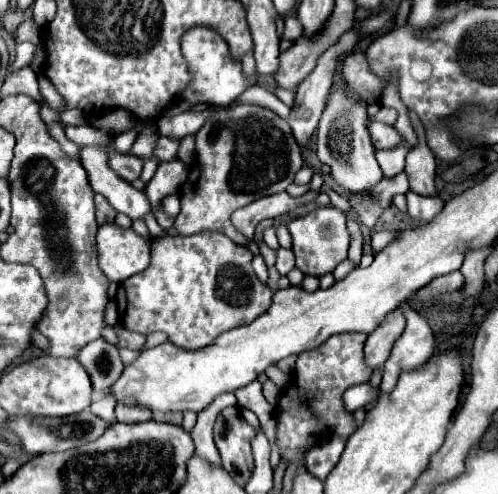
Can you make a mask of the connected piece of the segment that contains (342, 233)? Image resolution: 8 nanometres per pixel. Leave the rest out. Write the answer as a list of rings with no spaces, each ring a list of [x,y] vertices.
[[[334,206],[316,208],[314,212],[292,220],[288,224],[288,230],[292,234],[292,250],[296,254],[296,268],[300,268],[304,274],[320,278],[332,272],[348,256],[350,234],[346,230],[346,216]]]

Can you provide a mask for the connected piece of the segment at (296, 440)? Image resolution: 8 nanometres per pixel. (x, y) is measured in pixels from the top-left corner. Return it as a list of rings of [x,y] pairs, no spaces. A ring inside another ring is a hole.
[[[364,332],[334,334],[324,344],[320,344],[320,348],[302,352],[298,356],[294,382],[282,392],[276,416],[276,446],[280,450],[280,458],[286,460],[286,464],[296,464],[298,472],[304,470],[304,456],[308,454],[308,450],[324,434],[336,434],[342,440],[348,440],[356,430],[356,420],[352,412],[344,408],[342,394],[350,386],[370,382],[372,368],[368,368],[362,354],[364,340]]]

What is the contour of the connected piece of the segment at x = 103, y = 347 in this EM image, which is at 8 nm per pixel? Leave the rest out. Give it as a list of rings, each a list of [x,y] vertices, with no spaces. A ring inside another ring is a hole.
[[[104,338],[94,340],[92,344],[86,344],[76,358],[88,370],[92,378],[92,386],[98,392],[108,388],[108,384],[114,384],[124,370],[118,348],[106,342]]]

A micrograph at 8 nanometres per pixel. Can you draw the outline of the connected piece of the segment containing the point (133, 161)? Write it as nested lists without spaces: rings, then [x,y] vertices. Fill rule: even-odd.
[[[112,146],[108,150],[110,150],[110,168],[120,178],[124,178],[128,182],[134,182],[136,178],[140,178],[142,162],[144,162],[140,156],[134,156],[134,154],[118,154]]]

